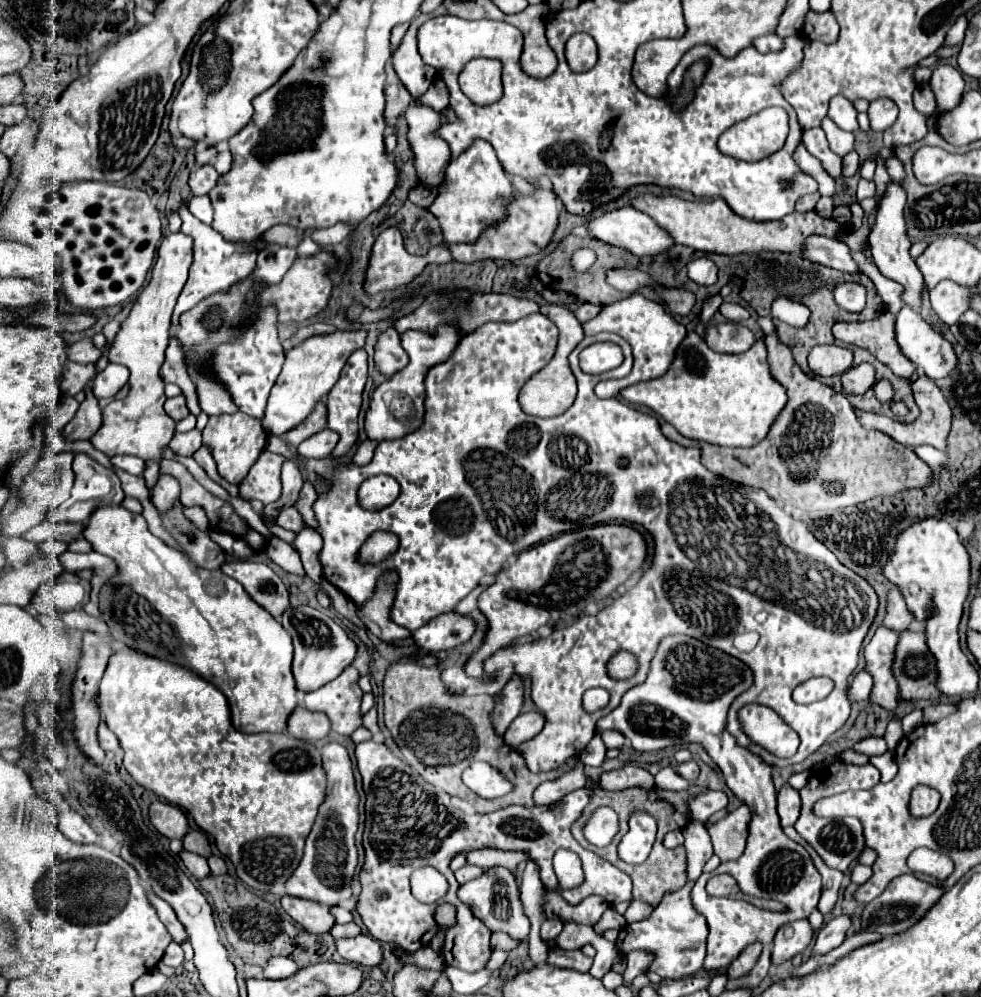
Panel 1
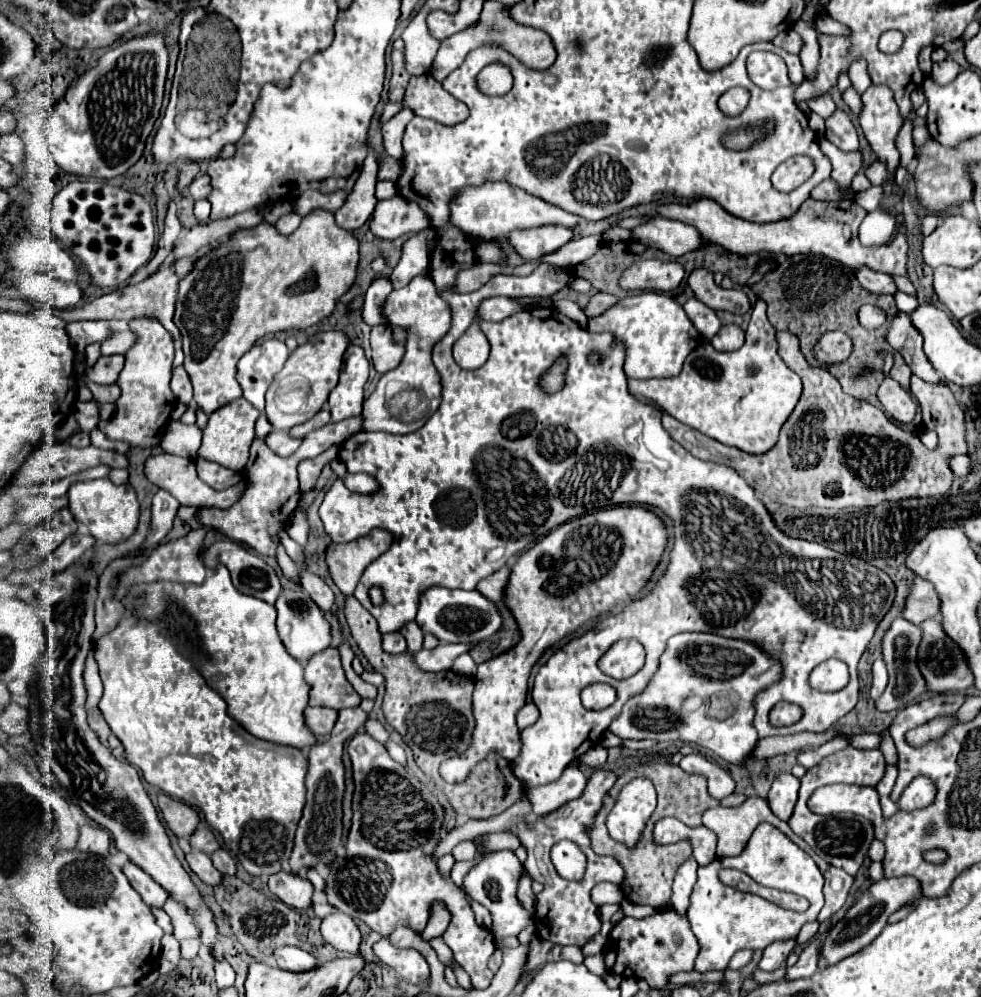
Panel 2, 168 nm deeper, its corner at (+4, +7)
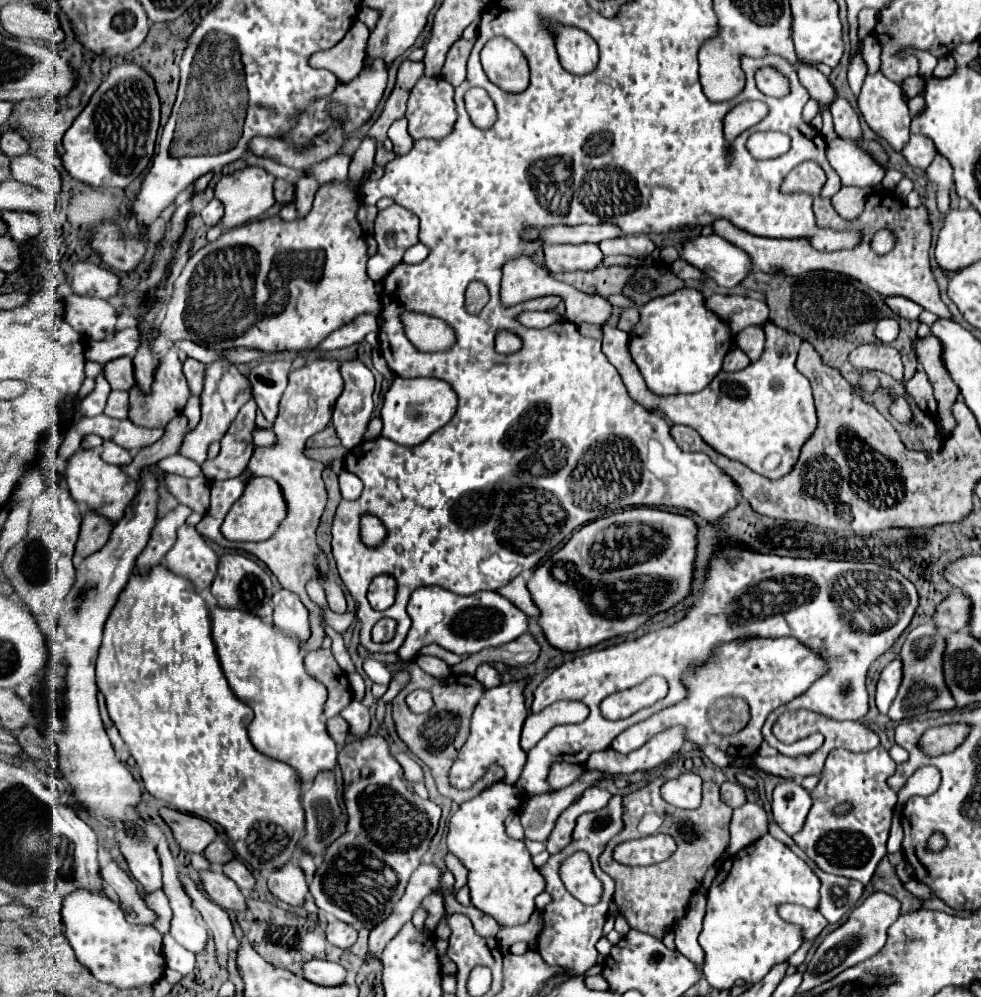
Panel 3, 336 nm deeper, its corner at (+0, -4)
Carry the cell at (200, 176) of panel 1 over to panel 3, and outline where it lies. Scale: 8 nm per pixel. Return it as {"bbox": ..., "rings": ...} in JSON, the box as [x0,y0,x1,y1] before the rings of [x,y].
{"bbox":[201,198,223,226],"rings":[[[213,198],[203,210],[201,210],[201,216],[203,216],[203,222],[207,226],[219,226],[221,224],[221,218],[223,218],[223,204],[219,204],[217,198]]]}

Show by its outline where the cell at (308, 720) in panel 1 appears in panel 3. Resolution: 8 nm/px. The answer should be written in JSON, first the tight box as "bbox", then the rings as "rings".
{"bbox":[325,716,349,748],"rings":[[[333,716],[333,718],[329,718],[325,724],[327,724],[327,730],[329,730],[331,738],[333,738],[335,744],[341,748],[341,746],[347,742],[347,736],[349,736],[349,724],[347,724],[341,716]]]}

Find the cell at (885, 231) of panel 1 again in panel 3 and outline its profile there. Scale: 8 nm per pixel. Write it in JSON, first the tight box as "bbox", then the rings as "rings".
{"bbox":[859,72,911,150],"rings":[[[875,72],[875,74],[867,74],[861,94],[859,94],[859,110],[865,118],[865,122],[871,126],[871,130],[887,140],[891,144],[891,148],[901,150],[903,144],[909,140],[909,124],[911,124],[911,112],[907,108],[907,100],[903,96],[903,90],[899,84],[895,84],[893,80],[887,80],[887,76],[883,76],[883,72]]]}

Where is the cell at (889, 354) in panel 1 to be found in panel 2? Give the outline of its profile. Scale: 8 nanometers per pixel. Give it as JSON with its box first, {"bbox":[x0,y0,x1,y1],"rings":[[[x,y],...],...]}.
{"bbox":[885,311,941,381],"rings":[[[899,311],[891,323],[889,331],[885,335],[885,341],[891,345],[893,351],[897,351],[905,363],[911,367],[911,371],[925,379],[925,381],[941,381],[941,377],[935,373],[935,369],[929,365],[925,353],[923,353],[923,339],[919,337],[919,331],[911,325],[911,319],[907,313]]]}

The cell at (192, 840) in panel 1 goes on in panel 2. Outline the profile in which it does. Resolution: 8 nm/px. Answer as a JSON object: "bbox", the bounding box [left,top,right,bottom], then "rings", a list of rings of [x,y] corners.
{"bbox":[189,823,219,855],"rings":[[[201,823],[201,825],[195,829],[195,833],[189,837],[189,843],[191,843],[191,847],[193,847],[195,851],[203,851],[203,853],[207,853],[207,855],[211,855],[213,851],[219,849],[219,843],[217,843],[213,831],[211,831],[207,825],[203,825],[203,823]]]}

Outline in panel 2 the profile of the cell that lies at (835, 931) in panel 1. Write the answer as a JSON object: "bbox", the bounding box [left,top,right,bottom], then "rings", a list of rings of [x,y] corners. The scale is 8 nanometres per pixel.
{"bbox":[787,929,831,979],"rings":[[[831,929],[815,935],[799,953],[799,961],[793,967],[787,967],[787,979],[803,979],[811,977],[819,969],[819,943],[823,945],[823,937],[827,937]]]}

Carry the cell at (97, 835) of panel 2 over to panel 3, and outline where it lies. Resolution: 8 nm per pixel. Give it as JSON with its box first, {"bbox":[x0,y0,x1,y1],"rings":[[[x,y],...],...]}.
{"bbox":[101,862,157,926],"rings":[[[109,862],[109,866],[101,868],[101,878],[117,894],[119,904],[123,908],[123,914],[127,916],[127,920],[131,924],[153,926],[157,922],[157,914],[151,908],[147,908],[147,904],[145,904],[139,888],[135,886],[135,882],[131,882],[131,878],[115,862]]]}

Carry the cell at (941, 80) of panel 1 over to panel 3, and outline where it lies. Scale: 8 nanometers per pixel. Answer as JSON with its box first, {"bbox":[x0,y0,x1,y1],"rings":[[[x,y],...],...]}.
{"bbox":[933,56,955,78],"rings":[[[943,56],[943,58],[939,58],[939,64],[935,66],[935,72],[933,74],[939,76],[939,78],[945,78],[945,76],[951,76],[953,70],[955,70],[953,56]]]}

